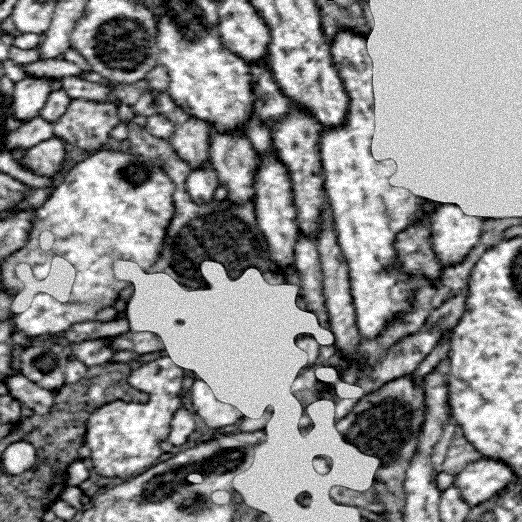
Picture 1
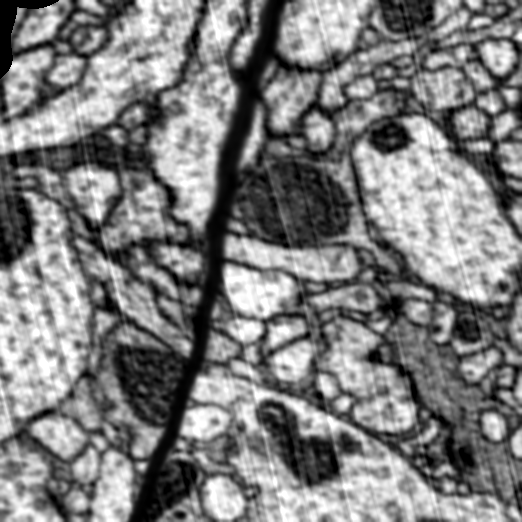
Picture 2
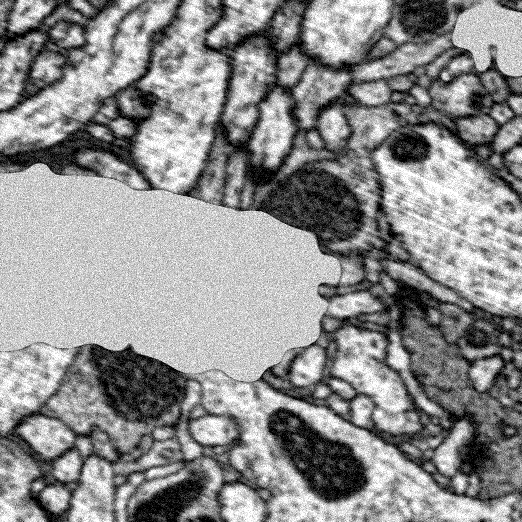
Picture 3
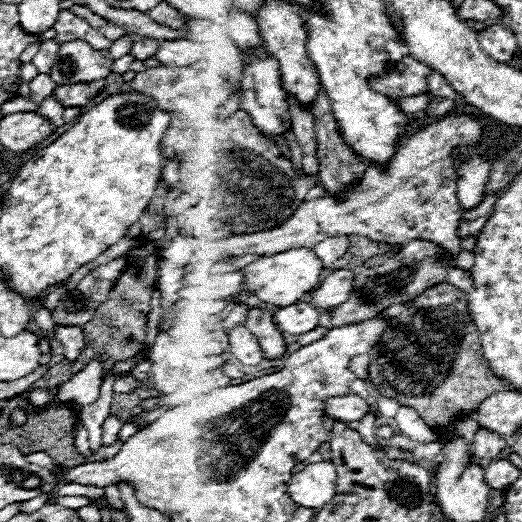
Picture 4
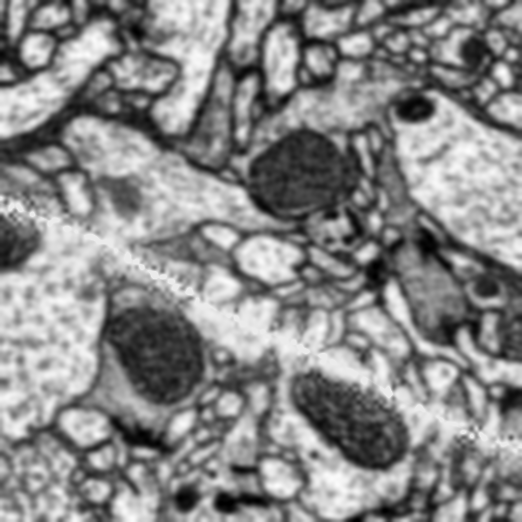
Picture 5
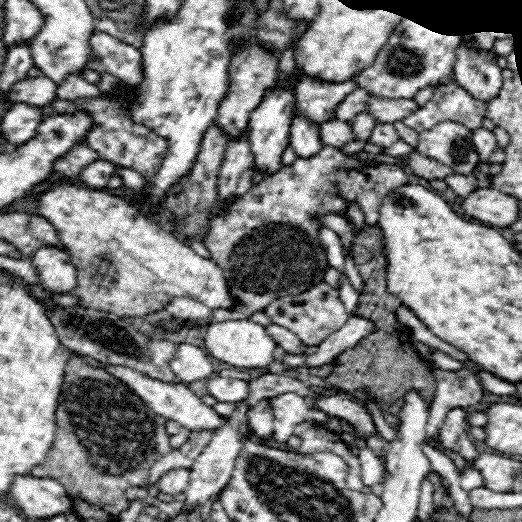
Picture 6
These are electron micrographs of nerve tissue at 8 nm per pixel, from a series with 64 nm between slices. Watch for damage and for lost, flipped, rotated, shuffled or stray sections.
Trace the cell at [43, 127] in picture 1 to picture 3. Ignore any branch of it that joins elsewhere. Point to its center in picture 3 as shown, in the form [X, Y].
[501, 112]

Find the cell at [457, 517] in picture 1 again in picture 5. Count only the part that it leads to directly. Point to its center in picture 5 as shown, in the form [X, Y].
[103, 460]

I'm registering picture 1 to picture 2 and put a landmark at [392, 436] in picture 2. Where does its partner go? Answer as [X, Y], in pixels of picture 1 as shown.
[116, 475]

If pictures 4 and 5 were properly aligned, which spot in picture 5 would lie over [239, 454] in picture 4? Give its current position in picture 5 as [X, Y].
[351, 439]

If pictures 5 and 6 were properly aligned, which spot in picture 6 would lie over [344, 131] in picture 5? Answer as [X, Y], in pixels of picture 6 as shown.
[327, 219]

